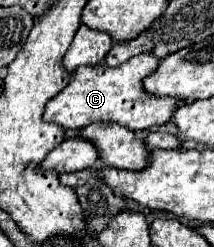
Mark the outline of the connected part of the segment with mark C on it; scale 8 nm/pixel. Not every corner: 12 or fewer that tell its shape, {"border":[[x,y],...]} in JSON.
{"border":[[159,59],[79,67],[43,119],[79,131],[161,127],[183,101],[143,79]]}

